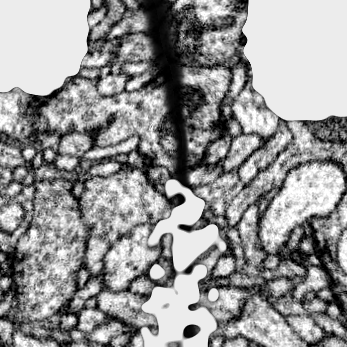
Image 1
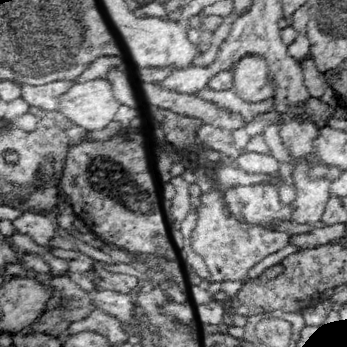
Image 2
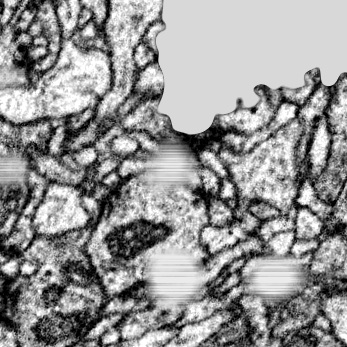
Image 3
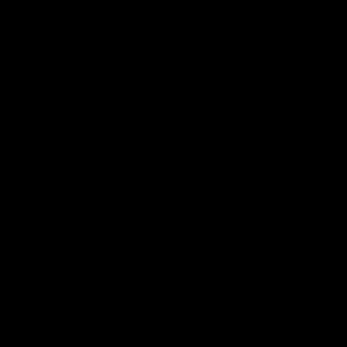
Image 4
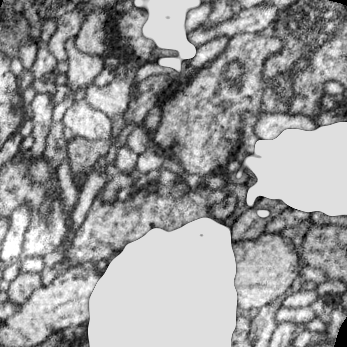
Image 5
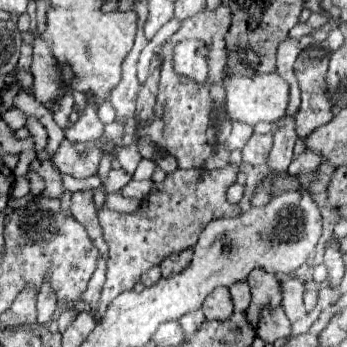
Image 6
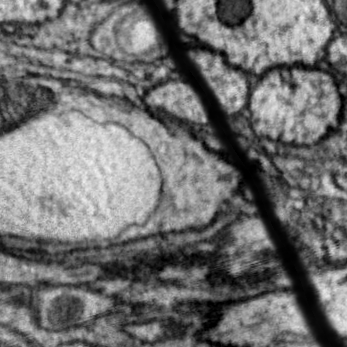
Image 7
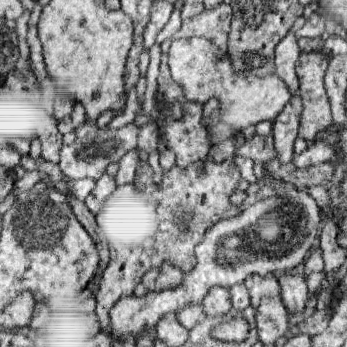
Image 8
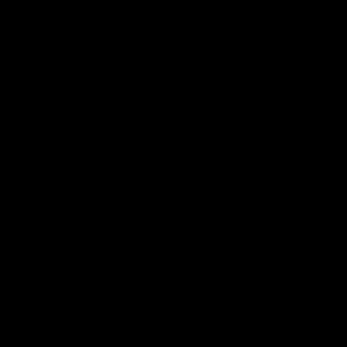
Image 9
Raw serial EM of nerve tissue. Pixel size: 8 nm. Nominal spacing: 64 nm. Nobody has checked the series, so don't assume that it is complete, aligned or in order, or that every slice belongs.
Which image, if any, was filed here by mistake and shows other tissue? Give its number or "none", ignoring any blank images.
7

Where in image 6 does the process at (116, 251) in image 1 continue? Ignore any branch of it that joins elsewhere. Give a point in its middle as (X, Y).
(167, 222)

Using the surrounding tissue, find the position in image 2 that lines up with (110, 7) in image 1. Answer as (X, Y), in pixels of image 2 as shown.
(69, 316)

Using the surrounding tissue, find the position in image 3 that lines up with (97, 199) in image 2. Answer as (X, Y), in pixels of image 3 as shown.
(139, 256)

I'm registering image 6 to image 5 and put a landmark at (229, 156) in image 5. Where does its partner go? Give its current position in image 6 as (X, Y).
(219, 137)

